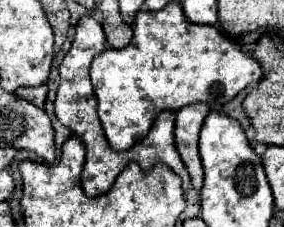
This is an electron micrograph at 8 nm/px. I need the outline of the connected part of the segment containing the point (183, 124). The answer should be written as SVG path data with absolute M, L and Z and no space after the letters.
M194 103L176 111L176 147L190 173L194 189L200 189L204 181L204 171L198 155L198 135L208 111L208 103Z

